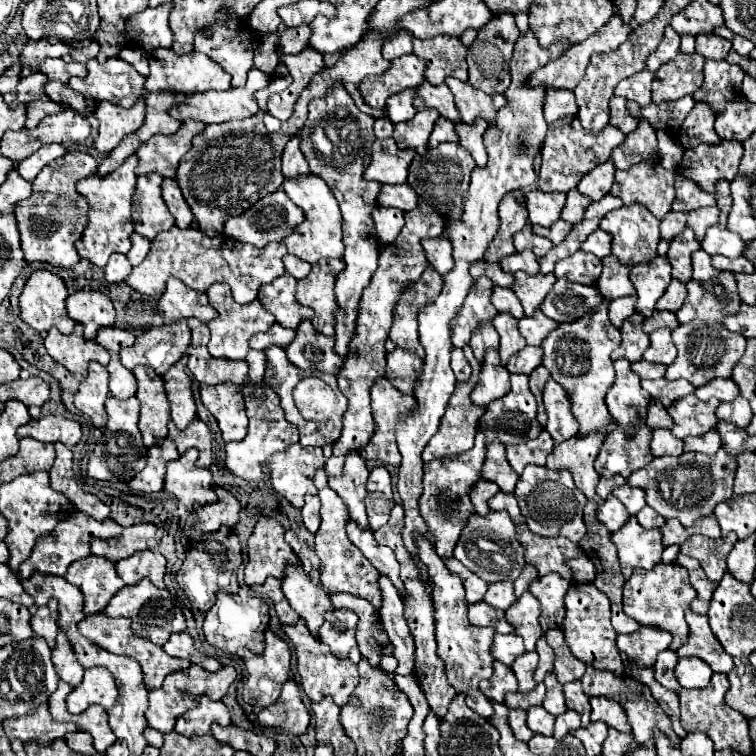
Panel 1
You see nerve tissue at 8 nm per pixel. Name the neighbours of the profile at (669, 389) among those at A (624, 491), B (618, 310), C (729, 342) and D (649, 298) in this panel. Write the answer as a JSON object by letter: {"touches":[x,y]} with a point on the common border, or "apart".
{"A":"apart","B":"apart","C":{"touches":[680,378]},"D":"apart"}

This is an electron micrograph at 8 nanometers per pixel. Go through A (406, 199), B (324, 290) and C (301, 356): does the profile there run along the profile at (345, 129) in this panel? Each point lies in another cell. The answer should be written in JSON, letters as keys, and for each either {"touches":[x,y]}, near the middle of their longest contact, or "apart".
{"A":{"touches":[377,195]},"B":{"touches":[335,296]},"C":{"touches":[336,353]}}

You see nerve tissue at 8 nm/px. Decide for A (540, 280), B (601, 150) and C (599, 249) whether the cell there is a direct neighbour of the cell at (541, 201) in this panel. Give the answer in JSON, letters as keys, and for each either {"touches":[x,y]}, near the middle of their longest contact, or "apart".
{"A":"apart","B":{"touches":[549,192]},"C":"apart"}

